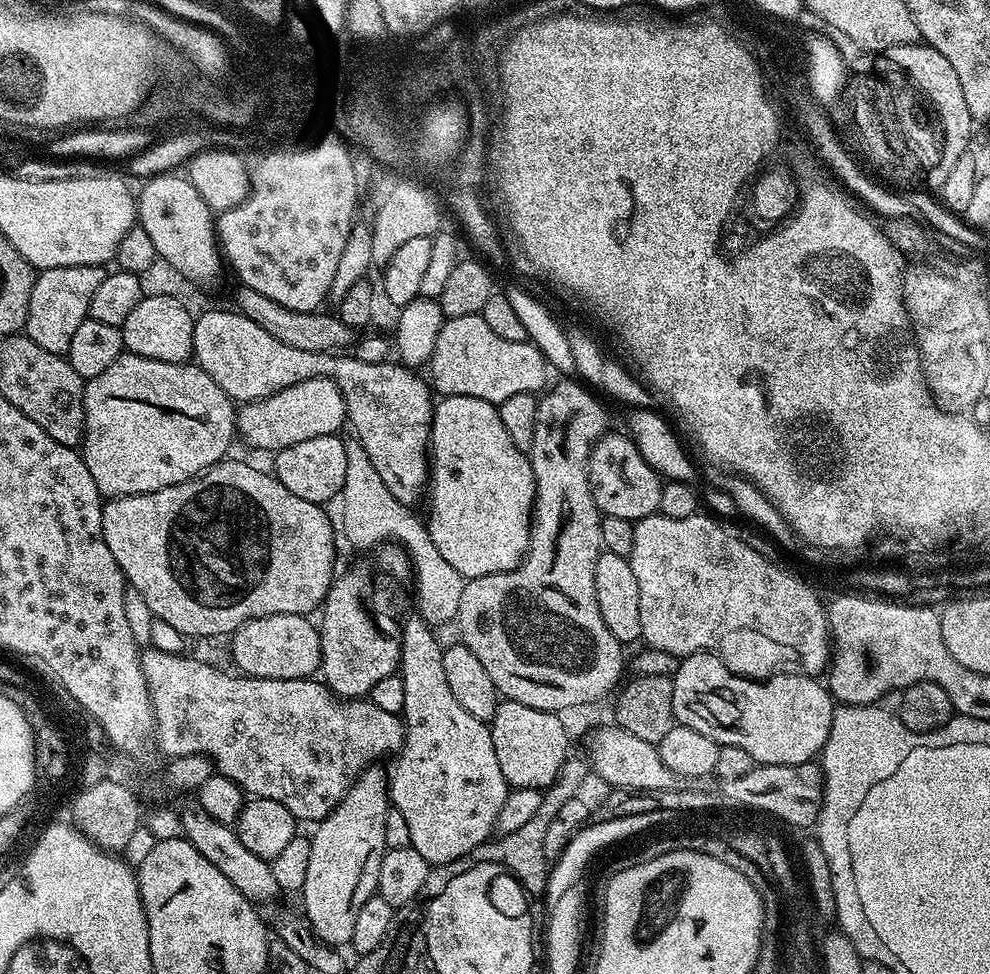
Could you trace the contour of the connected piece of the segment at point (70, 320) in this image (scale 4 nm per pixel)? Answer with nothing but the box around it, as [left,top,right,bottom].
[23,264,105,356]

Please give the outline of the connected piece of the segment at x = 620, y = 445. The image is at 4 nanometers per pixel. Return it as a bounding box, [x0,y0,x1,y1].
[588,430,665,522]

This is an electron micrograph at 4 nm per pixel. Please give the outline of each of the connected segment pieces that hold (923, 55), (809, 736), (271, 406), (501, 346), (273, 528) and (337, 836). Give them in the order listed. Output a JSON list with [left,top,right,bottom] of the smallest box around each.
[[886,42,974,190],[672,652,834,765],[236,376,348,453],[431,315,550,406],[102,458,336,638],[302,766,390,945]]

